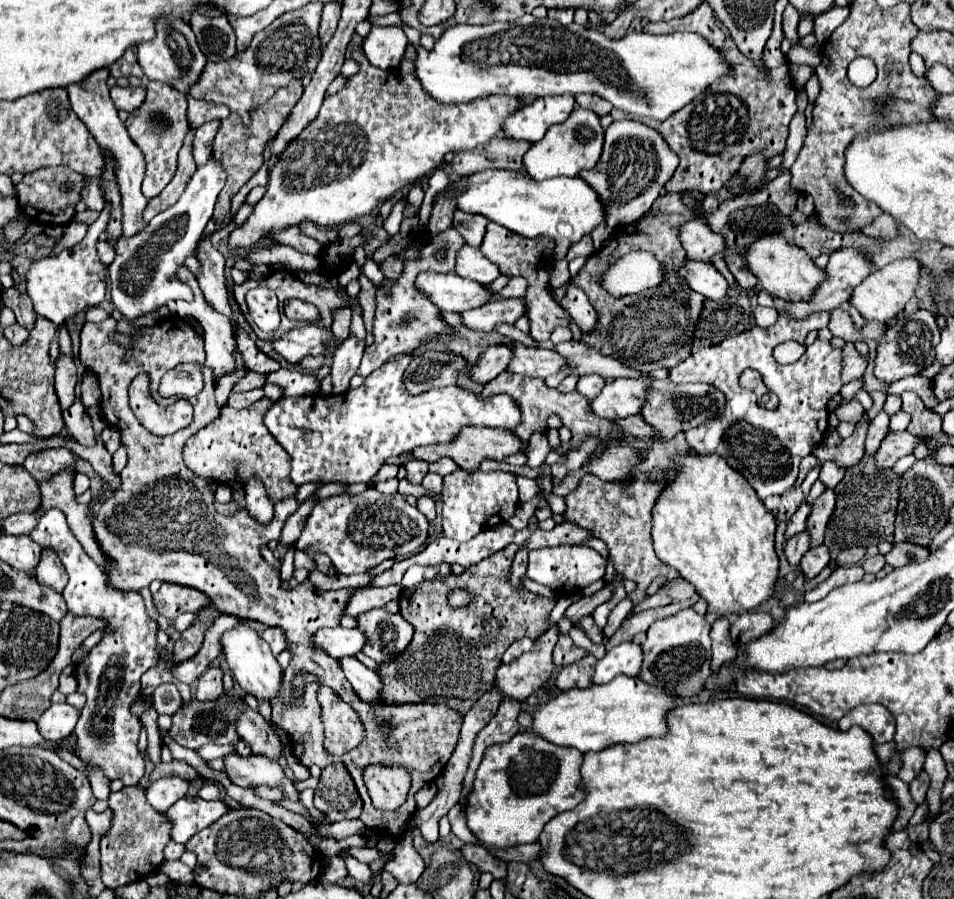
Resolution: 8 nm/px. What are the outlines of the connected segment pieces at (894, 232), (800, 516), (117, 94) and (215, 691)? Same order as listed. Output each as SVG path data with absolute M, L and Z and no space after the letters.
M881 214L881 218L877 218L873 224L863 228L863 234L867 234L867 236L883 236L885 240L893 240L893 238L899 236L899 224L895 222L893 216Z
M801 502L797 512L791 516L791 520L787 522L787 532L785 536L791 536L791 534L797 534L797 532L803 532L805 530L805 522L807 522L807 516L811 512L811 504L809 502Z
M113 86L111 98L113 98L117 110L133 112L133 108L137 108L137 104L141 104L141 100L145 100L145 88L143 86L125 86L125 88Z
M209 666L207 672L199 678L197 700L215 700L223 694L223 668Z

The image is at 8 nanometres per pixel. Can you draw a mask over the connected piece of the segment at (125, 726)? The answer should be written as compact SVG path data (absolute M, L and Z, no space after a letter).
M59 508L49 510L33 528L31 536L37 544L51 546L59 554L69 574L69 584L63 588L63 598L69 612L75 616L93 616L107 622L101 642L91 648L87 658L79 664L79 668L75 668L79 690L87 696L87 704L81 710L81 718L75 726L81 758L101 766L111 780L119 778L125 786L139 784L145 772L145 760L137 750L141 722L129 712L129 706L139 696L139 678L159 662L159 650L155 642L157 622L145 614L139 592L117 590L109 584L107 572L101 572L101 568L97 568L97 564L85 556L85 550L73 532L69 532L65 514Z

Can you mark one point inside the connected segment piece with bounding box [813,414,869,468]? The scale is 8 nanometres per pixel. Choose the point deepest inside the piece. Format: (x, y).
(851, 450)

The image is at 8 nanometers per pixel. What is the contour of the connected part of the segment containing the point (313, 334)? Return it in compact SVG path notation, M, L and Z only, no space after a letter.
M307 324L301 328L293 328L273 342L273 348L289 362L297 364L305 356L323 356L333 354L341 346L331 332L331 328L323 328L317 324Z

